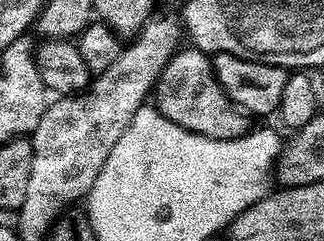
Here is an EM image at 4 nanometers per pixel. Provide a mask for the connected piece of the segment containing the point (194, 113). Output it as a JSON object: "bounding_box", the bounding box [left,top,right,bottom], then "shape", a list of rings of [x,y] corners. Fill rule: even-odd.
{"bounding_box":[155,48,250,140],"shape":[[[196,48],[178,49],[161,69],[155,87],[155,105],[169,120],[187,128],[191,133],[215,140],[231,140],[249,133],[250,115],[227,96],[213,71],[213,59]]]}

